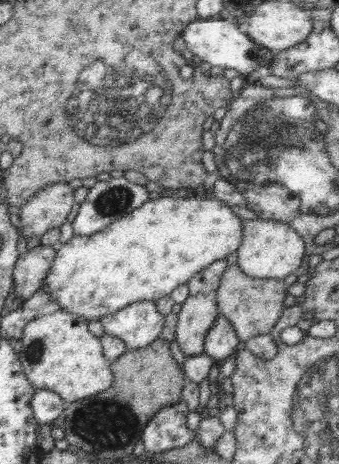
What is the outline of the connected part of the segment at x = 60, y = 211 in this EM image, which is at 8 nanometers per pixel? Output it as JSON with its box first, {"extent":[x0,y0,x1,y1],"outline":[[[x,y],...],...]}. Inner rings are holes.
{"extent":[16,183,73,239],"outline":[[[65,183],[47,185],[30,197],[24,206],[20,207],[16,226],[25,239],[38,237],[53,228],[59,228],[66,221],[73,200],[73,187]]]}

